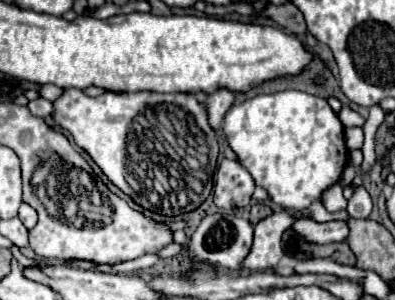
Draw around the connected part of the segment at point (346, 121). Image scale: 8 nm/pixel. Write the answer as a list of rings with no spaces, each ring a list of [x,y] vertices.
[[[343,107],[341,109],[339,121],[341,121],[343,127],[363,127],[365,125],[365,117],[361,117],[357,111],[353,111],[349,107]]]

